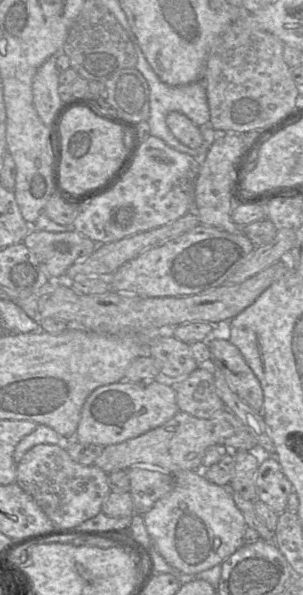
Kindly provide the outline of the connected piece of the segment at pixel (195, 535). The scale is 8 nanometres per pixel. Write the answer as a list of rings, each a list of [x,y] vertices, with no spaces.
[[[201,470],[173,474],[174,487],[143,515],[147,532],[159,554],[179,571],[197,574],[221,564],[244,544],[246,522],[231,494],[208,481]]]

